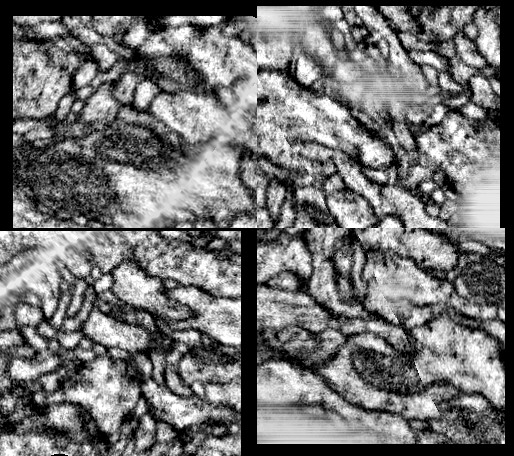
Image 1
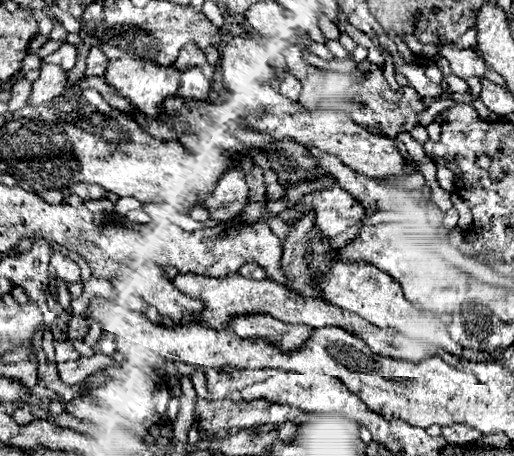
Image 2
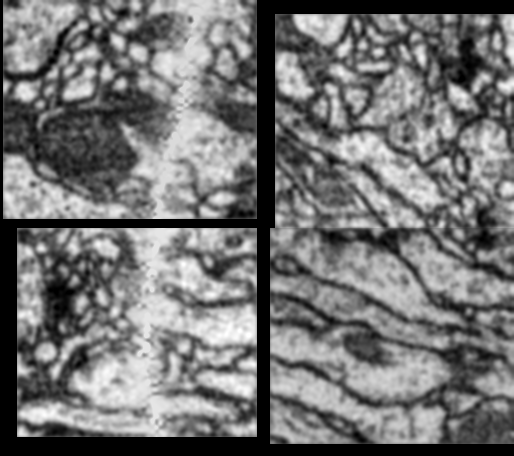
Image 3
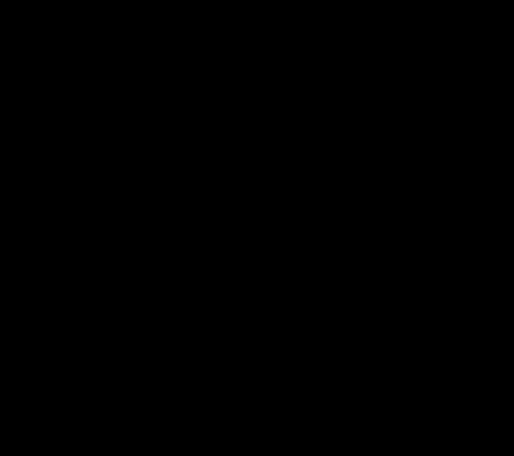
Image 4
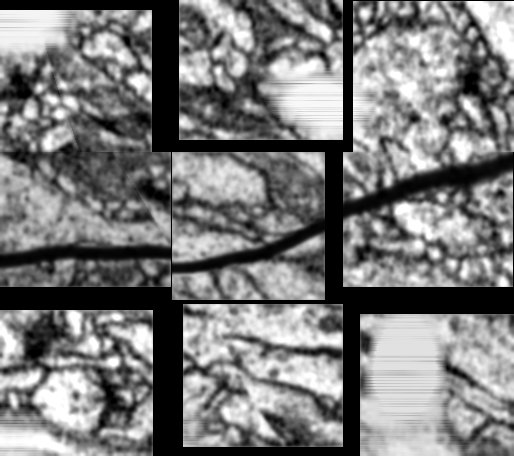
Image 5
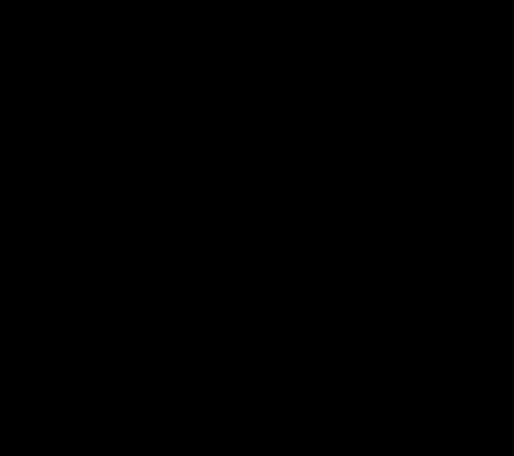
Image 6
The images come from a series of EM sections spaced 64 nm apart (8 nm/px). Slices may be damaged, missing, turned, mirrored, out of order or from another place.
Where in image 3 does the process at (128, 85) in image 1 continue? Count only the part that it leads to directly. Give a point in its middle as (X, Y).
(93, 52)

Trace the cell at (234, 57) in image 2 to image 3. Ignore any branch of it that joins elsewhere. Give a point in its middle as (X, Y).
(290, 80)

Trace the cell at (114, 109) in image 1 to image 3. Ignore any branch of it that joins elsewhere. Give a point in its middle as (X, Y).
(81, 86)

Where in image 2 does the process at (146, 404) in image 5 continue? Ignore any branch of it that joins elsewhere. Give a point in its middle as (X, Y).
(219, 383)

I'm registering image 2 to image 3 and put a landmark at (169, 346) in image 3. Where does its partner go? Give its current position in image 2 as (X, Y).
(183, 382)

